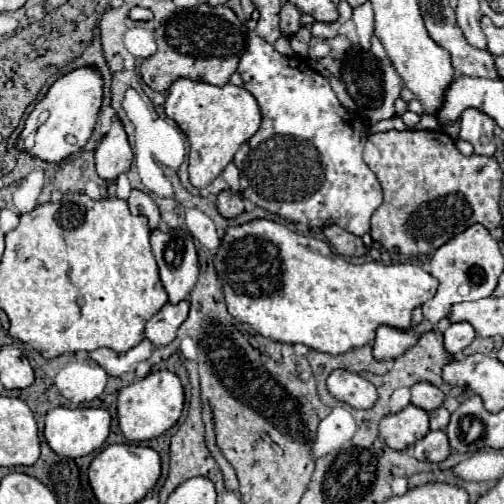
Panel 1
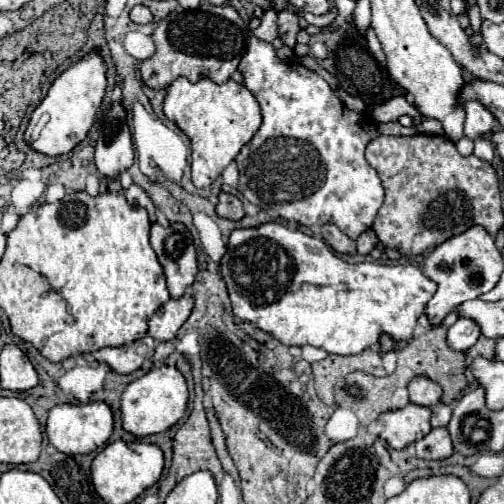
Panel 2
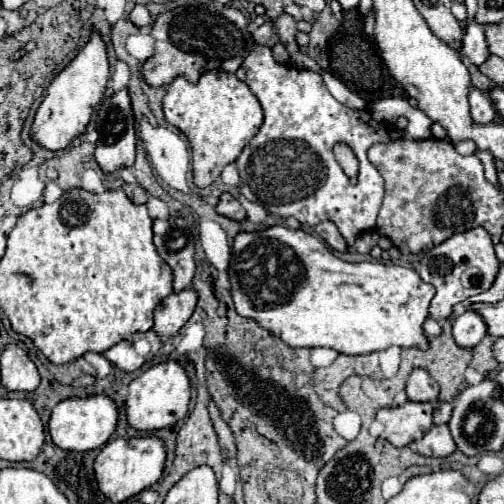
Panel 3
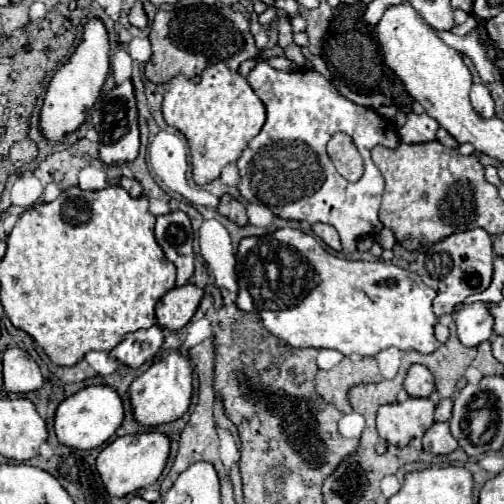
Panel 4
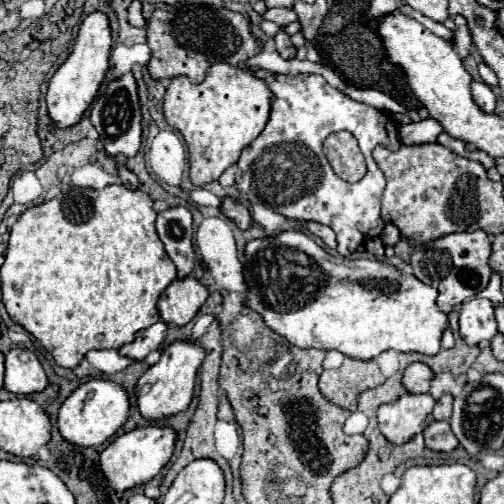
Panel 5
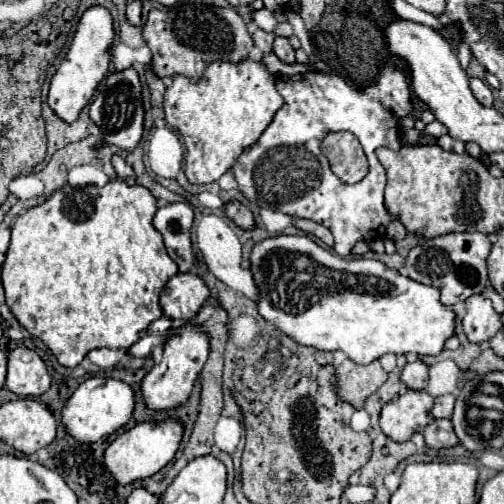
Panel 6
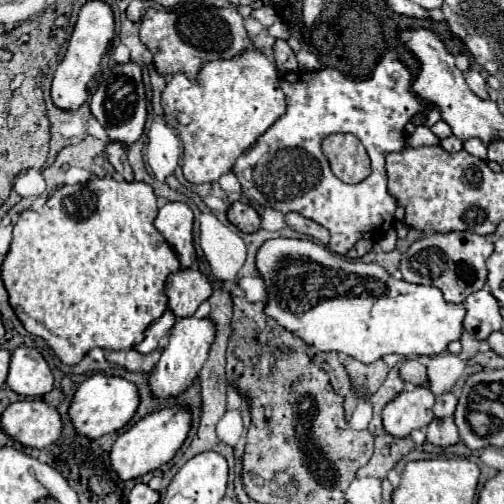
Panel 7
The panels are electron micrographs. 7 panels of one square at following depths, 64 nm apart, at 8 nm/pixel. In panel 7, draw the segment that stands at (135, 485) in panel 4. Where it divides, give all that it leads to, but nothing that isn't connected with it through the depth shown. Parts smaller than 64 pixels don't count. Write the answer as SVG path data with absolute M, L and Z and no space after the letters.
M174 406L174 408L152 412L116 438L110 450L110 464L120 480L132 480L148 472L154 472L162 464L174 458L174 454L186 440L188 430L190 430L190 410L188 408Z

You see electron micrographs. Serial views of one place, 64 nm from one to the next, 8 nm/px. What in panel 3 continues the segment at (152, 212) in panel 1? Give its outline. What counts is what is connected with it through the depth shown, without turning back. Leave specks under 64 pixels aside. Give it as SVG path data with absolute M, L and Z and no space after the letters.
M124 184L122 188L126 192L126 196L134 202L134 204L146 204L148 202L148 194L144 188L140 188L138 184Z

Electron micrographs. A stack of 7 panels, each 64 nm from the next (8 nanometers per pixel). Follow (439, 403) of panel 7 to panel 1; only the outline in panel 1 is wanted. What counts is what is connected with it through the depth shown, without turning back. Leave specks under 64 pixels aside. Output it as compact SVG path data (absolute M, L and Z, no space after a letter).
M438 408L436 412L430 412L430 430L444 430L450 420L450 414L446 408Z

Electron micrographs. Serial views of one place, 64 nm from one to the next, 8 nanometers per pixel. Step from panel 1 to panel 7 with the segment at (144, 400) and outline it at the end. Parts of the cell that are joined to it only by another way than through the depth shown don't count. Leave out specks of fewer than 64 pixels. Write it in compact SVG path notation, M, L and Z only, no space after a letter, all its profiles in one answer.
M182 318L170 332L170 340L168 346L162 350L160 362L156 364L156 368L152 370L150 378L148 378L148 388L150 394L158 400L168 400L174 396L180 396L184 390L188 390L194 382L194 378L198 376L202 364L208 358L208 350L210 344L214 340L214 328L212 328L212 320L208 318Z

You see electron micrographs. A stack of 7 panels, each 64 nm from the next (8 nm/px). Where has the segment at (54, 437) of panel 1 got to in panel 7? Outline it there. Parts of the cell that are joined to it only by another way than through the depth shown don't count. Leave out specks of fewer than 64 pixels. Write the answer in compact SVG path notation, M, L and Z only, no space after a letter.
M94 374L78 386L78 390L72 398L72 404L68 408L68 416L78 434L82 434L90 440L96 440L104 434L112 434L112 432L120 430L122 426L126 426L132 420L132 416L138 408L138 402L140 402L138 390L132 382L122 380L118 376Z

